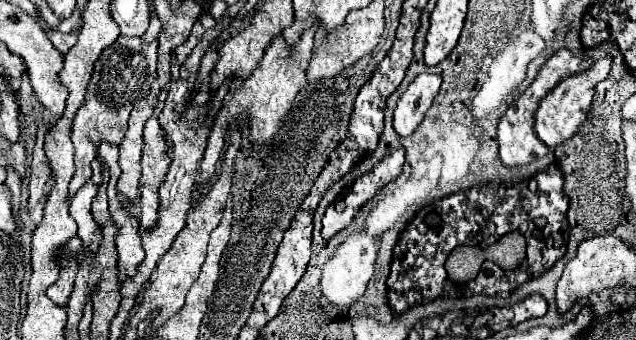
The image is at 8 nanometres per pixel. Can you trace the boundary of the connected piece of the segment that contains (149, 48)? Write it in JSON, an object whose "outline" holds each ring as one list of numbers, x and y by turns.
{"outline":[[120,37,114,45,106,47,104,53,100,53,88,83,84,105,78,109,72,125,76,171,70,181,70,195,74,195,86,179,90,179,90,163,96,157,98,141,114,141,120,145,130,111,150,93,150,85,156,79,156,49,156,41,154,45,142,45,142,39,138,37]]}

